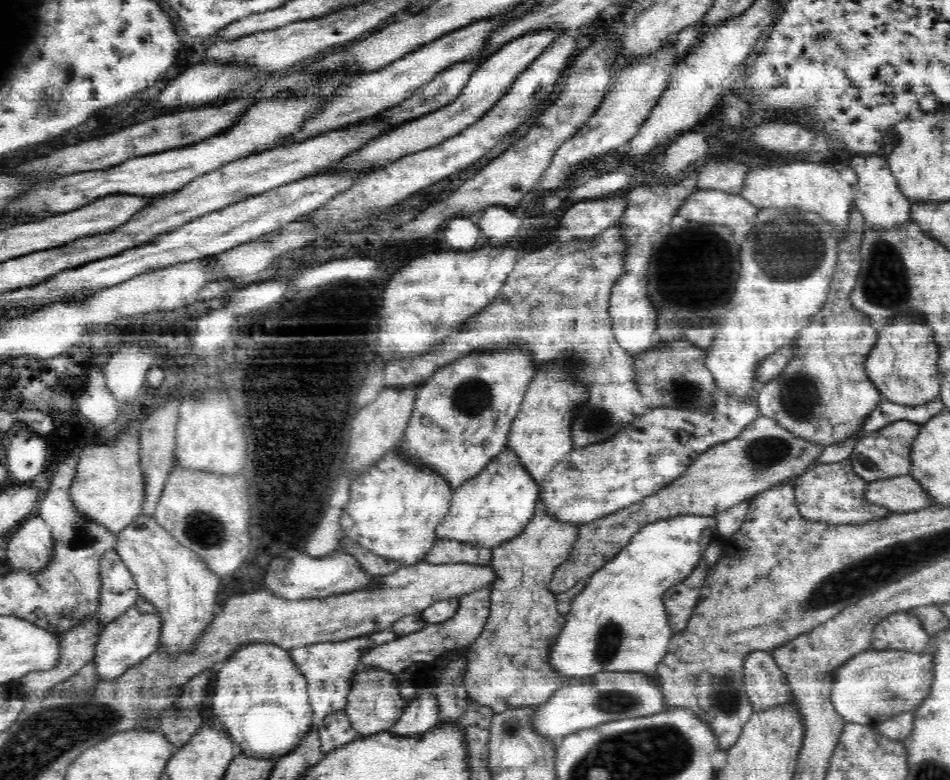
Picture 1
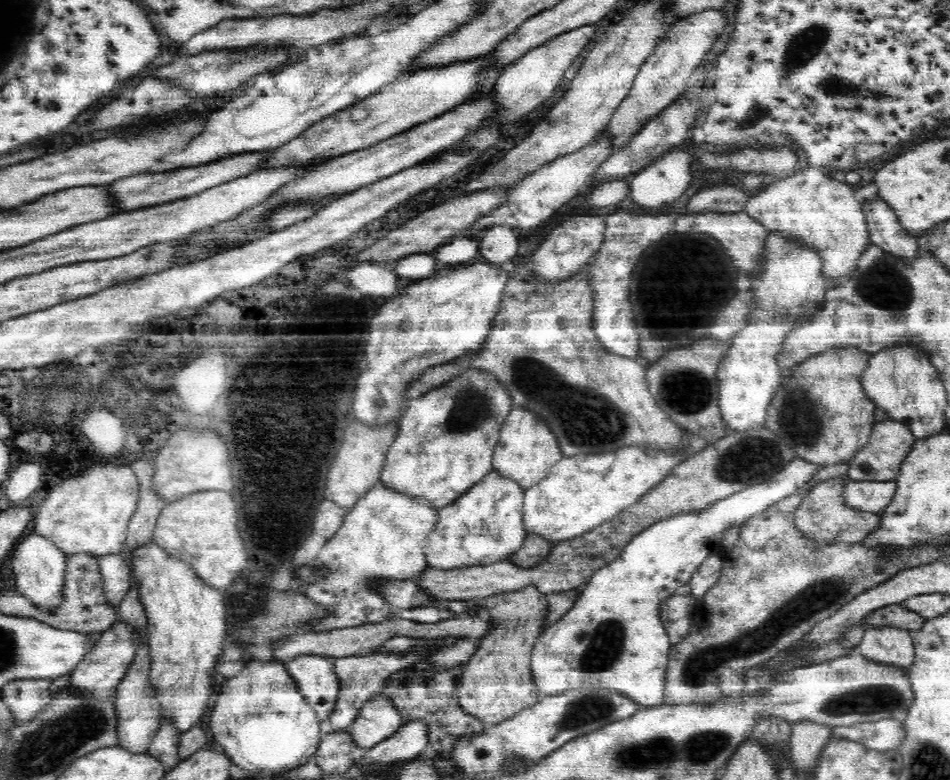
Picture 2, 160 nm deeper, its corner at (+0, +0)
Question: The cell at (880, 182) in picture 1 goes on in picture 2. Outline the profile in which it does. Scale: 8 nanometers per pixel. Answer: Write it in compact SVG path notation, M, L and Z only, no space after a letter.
M879 195L867 202L862 203L862 208L871 242L902 262L912 262L920 251L916 237L902 229L896 212Z

